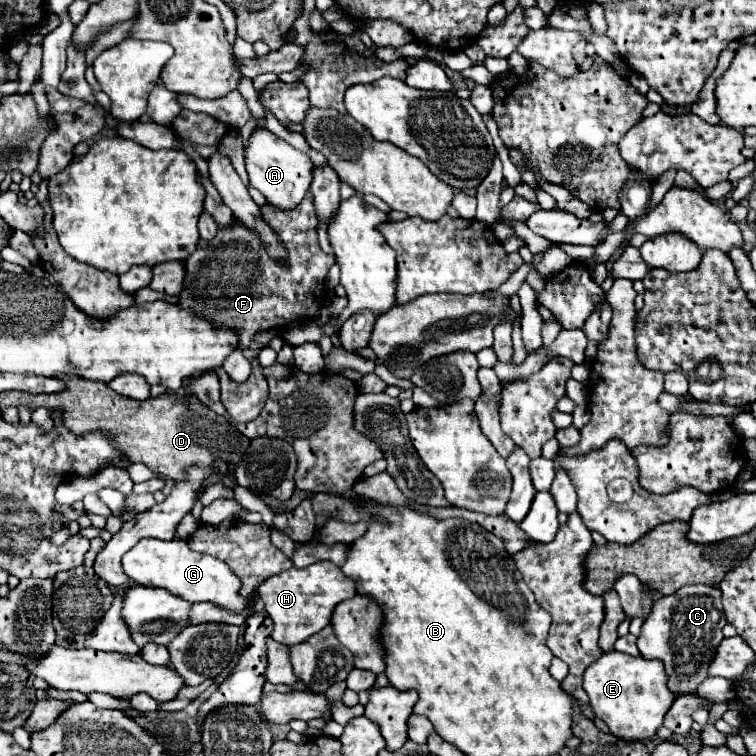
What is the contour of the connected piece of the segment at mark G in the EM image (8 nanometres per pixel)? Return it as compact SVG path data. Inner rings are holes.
M142 539L134 549L124 555L124 573L138 585L170 589L170 593L180 593L190 603L212 601L224 609L230 609L232 613L238 613L248 605L248 601L238 595L240 581L228 569L228 565L212 555L192 551L184 539Z

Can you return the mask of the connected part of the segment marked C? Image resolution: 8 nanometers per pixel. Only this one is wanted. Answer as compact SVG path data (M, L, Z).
M684 585L672 595L662 597L654 605L650 617L642 625L638 637L640 655L646 659L660 659L668 675L668 689L674 695L694 693L696 687L708 677L708 667L714 659L716 647L724 639L722 627L726 615L722 609L720 589L712 585Z

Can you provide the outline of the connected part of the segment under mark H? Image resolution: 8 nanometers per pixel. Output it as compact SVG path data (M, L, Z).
M318 561L306 569L292 567L270 577L270 581L258 587L258 593L266 605L268 615L274 621L272 637L284 645L296 645L308 641L322 627L326 627L330 623L334 607L340 601L356 595L356 585L332 561Z

